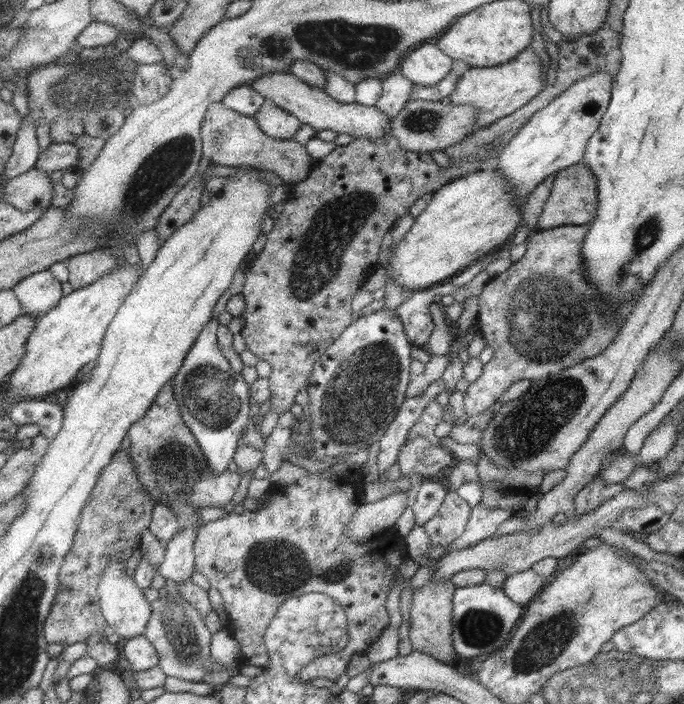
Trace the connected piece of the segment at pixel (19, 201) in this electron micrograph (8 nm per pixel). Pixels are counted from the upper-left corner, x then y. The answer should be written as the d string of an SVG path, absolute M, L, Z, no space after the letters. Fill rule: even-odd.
M33 167L23 174L5 181L2 189L2 201L11 204L20 212L30 212L49 208L53 184L48 174Z

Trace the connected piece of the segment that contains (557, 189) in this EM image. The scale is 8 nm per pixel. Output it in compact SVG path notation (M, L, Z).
M575 163L557 171L553 176L551 192L545 201L541 214L537 217L536 230L549 230L561 225L585 225L591 222L597 207L596 188L597 178L588 166Z

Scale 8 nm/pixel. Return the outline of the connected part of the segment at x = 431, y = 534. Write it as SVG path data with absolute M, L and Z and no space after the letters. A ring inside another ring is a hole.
M448 491L439 510L422 524L425 534L429 537L429 546L424 556L427 558L428 552L433 548L453 543L464 531L469 516L470 506L456 491Z

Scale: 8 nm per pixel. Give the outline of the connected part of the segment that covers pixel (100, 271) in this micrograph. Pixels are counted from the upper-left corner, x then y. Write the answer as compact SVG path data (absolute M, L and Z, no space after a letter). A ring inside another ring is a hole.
M97 248L67 258L67 282L73 289L83 288L113 270L116 259Z

